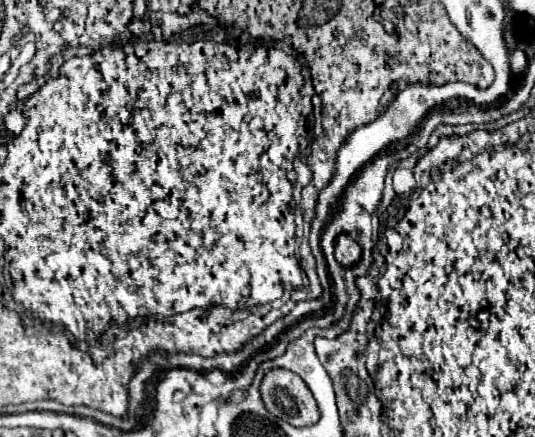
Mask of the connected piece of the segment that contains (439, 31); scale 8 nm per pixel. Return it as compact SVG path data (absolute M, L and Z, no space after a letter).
M439 16L439 22L433 22L431 28L431 42L425 46L425 84L443 86L449 82L467 82L477 88L489 88L493 84L493 66L481 56L481 52L467 42L461 32L449 22L449 18Z

